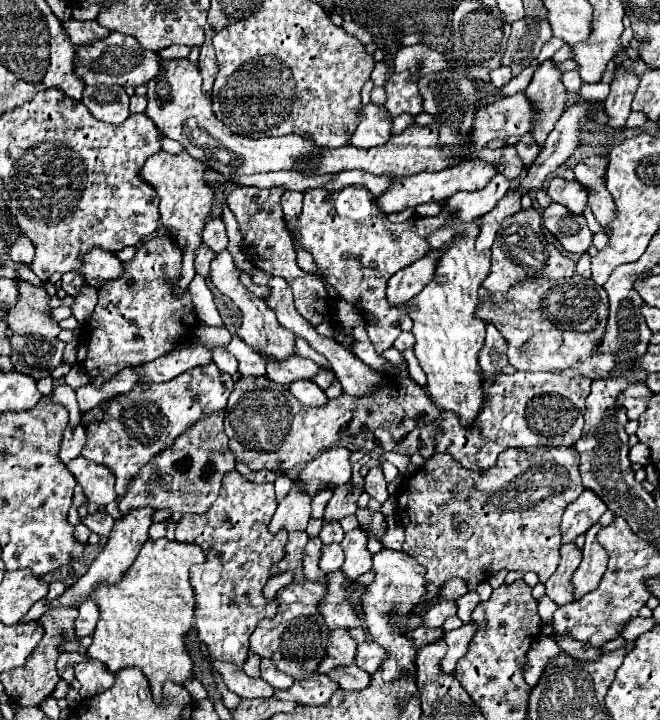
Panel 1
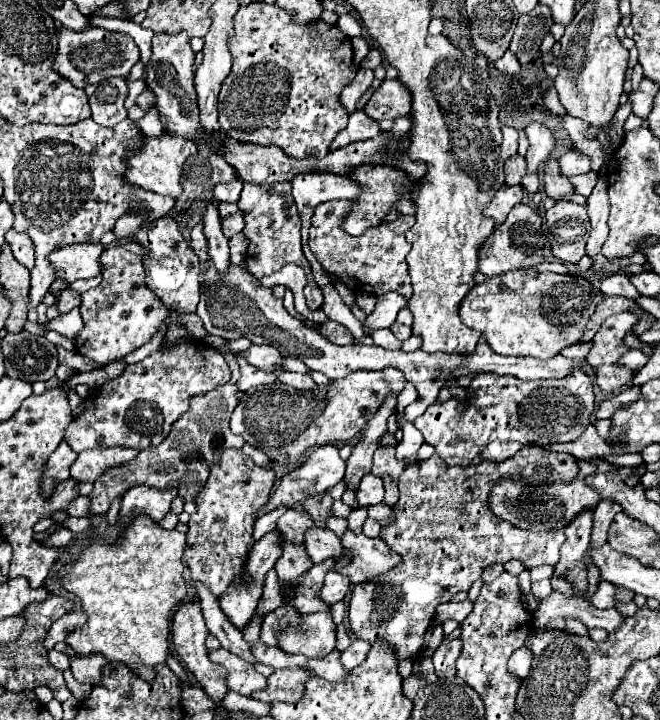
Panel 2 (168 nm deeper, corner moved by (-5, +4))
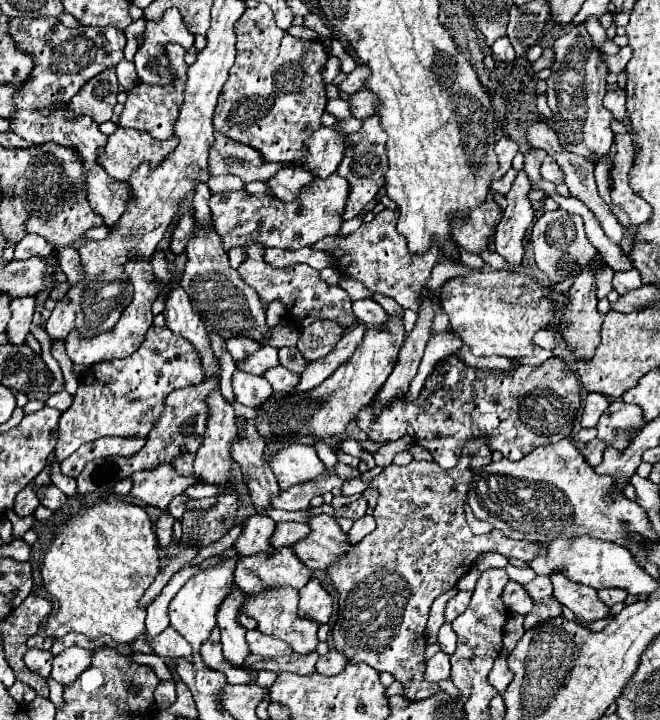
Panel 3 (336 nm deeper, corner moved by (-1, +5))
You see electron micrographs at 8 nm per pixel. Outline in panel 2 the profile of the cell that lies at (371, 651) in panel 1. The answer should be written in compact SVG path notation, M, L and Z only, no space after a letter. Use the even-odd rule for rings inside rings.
M355 639L355 641L351 643L351 647L349 647L349 649L345 649L345 651L341 653L341 663L345 665L345 669L349 669L349 671L351 671L351 669L359 667L359 665L365 661L365 657L367 657L369 649L371 649L371 645L369 645L367 641Z

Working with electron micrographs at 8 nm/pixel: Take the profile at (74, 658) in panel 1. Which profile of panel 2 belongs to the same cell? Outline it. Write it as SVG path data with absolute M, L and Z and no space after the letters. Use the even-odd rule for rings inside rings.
M55 649L49 651L49 663L51 663L53 667L61 669L61 671L69 669L69 657L67 657L65 653L61 653L61 651L55 651Z

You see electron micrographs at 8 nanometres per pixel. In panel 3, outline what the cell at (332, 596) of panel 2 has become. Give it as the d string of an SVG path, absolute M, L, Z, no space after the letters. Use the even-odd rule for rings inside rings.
M309 580L299 592L299 616L307 620L317 620L317 624L327 624L331 616L331 596L317 582Z

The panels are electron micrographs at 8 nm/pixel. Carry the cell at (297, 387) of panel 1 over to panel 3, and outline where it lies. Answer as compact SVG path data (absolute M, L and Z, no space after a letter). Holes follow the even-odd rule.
M283 366L269 368L269 370L263 374L263 378L267 378L267 380L271 382L273 390L279 392L279 394L291 392L291 388L295 388L295 384L299 382L299 374L287 370L287 368L283 368Z

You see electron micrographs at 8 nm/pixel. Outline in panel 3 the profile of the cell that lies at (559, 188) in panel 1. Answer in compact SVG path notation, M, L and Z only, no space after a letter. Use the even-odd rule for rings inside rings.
M535 148L525 154L525 166L523 166L523 170L527 172L527 176L529 176L529 180L531 180L533 184L537 184L537 182L541 180L539 166L541 166L541 162L543 162L545 156L547 156L547 154L545 154L543 150L535 150Z

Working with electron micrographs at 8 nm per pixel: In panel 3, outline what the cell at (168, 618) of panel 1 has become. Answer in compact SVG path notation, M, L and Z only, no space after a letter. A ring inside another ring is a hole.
M101 500L89 508L83 508L65 518L61 528L55 532L51 544L43 554L41 580L45 590L55 600L55 608L47 618L45 634L49 638L61 638L69 632L81 632L95 640L109 636L119 644L145 634L145 608L139 608L139 598L145 594L149 584L155 580L161 568L157 536L147 512L141 506L127 504L123 500Z

